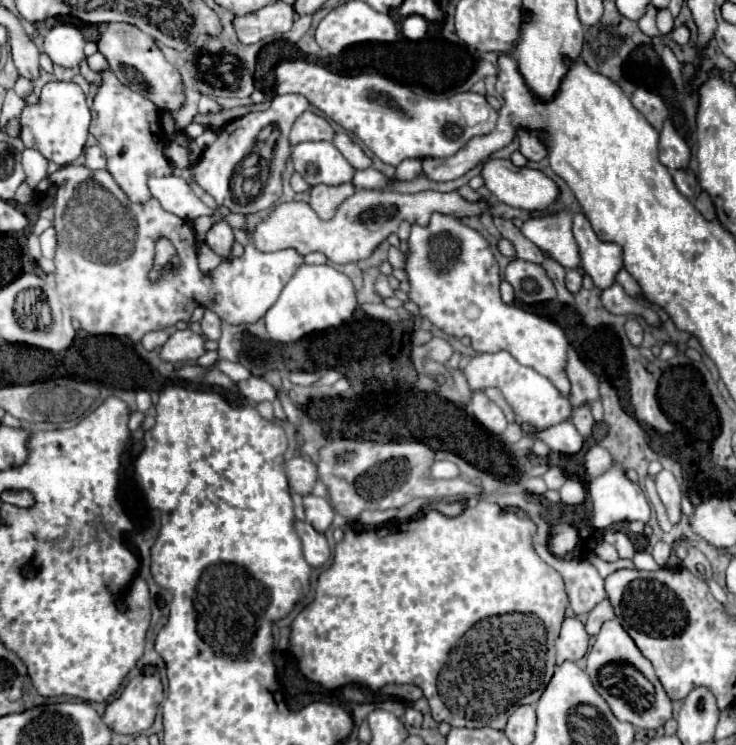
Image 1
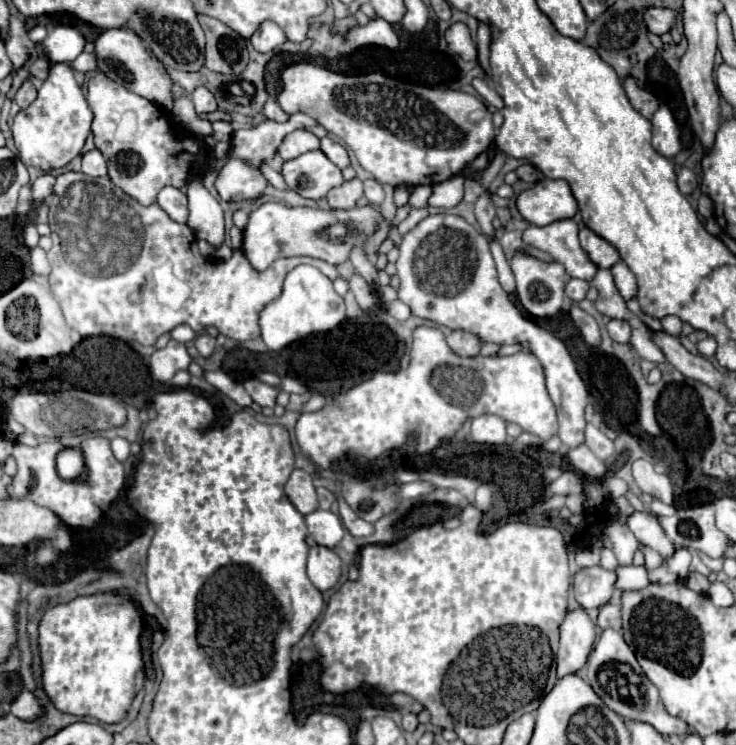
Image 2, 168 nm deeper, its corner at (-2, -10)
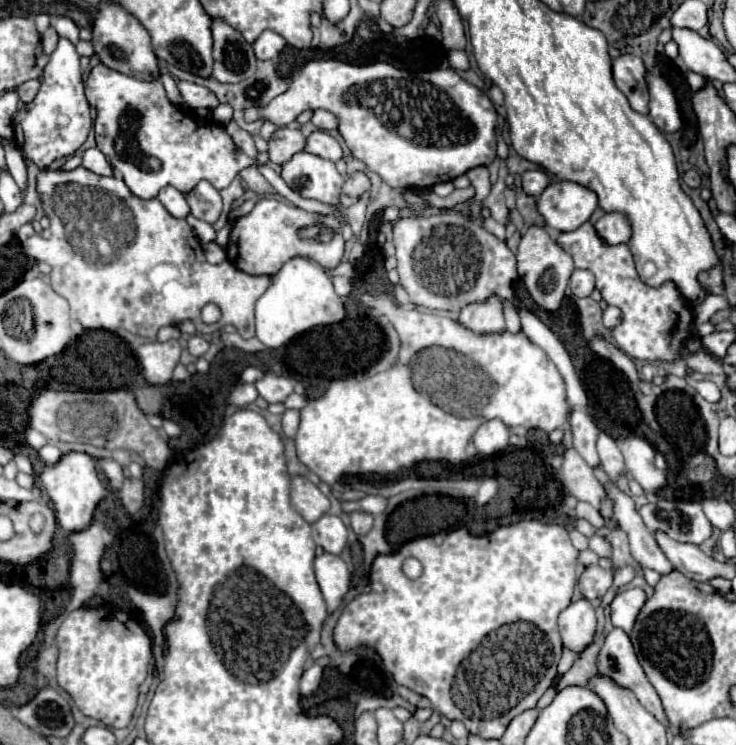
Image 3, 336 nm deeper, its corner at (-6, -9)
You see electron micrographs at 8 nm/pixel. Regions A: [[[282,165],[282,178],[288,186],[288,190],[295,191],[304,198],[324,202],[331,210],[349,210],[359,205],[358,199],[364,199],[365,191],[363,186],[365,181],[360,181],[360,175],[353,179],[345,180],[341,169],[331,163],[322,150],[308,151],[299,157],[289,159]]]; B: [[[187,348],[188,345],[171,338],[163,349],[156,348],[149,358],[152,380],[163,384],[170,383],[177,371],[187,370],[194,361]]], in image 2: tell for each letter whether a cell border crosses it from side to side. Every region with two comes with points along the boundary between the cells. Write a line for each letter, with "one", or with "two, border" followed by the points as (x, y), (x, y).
A: two, border (345, 180), (328, 192), (325, 201)
B: one

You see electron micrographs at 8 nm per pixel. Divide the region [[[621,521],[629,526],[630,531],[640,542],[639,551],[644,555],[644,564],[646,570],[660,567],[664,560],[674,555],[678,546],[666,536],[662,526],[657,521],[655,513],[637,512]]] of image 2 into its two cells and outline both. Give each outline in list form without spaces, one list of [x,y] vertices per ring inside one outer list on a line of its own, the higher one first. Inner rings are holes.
[[[637,512],[633,513],[628,518],[623,518],[621,521],[625,522],[629,526],[630,531],[636,536],[638,542],[642,542],[648,547],[651,547],[653,551],[657,551],[662,559],[668,559],[674,555],[678,546],[666,536],[662,526],[657,521],[655,513],[649,512]]]
[[[640,542],[640,545],[638,545],[639,551],[642,551],[644,555],[644,564],[646,570],[649,569],[656,569],[657,567],[660,567],[662,563],[664,562],[664,559],[662,559],[662,556],[658,554],[657,551],[653,551],[651,547],[648,547],[648,545],[643,544]]]

